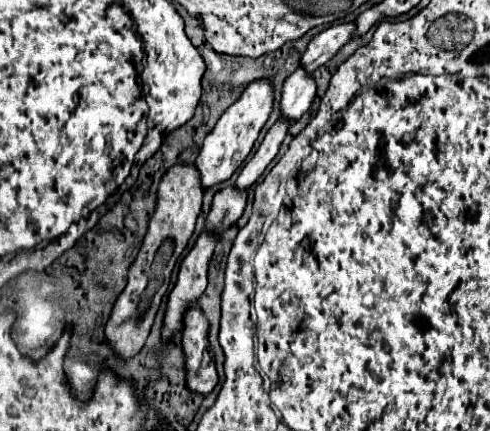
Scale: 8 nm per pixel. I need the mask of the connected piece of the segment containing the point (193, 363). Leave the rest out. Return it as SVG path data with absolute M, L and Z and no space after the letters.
M199 307L187 313L181 347L185 355L185 387L199 395L211 393L217 385L217 371L207 345L207 319Z

